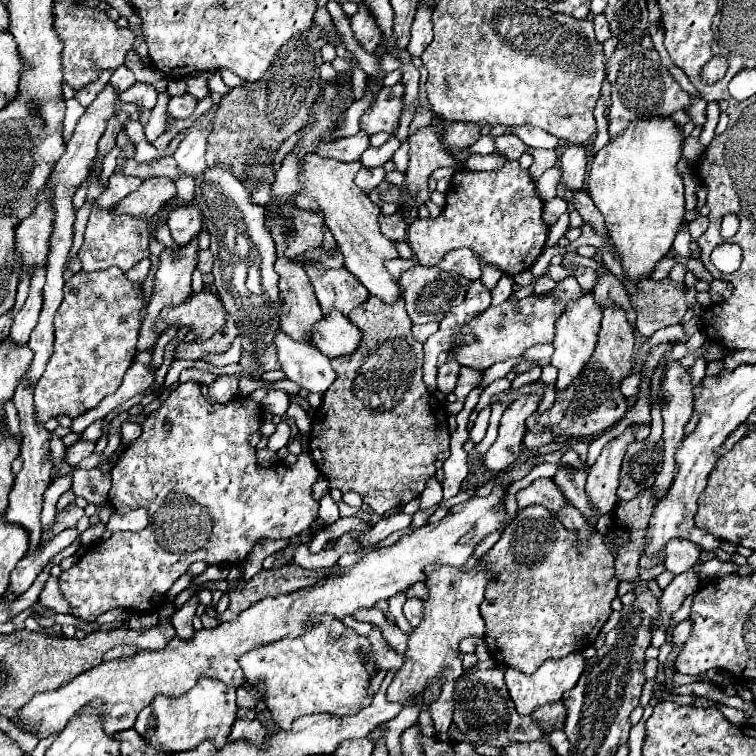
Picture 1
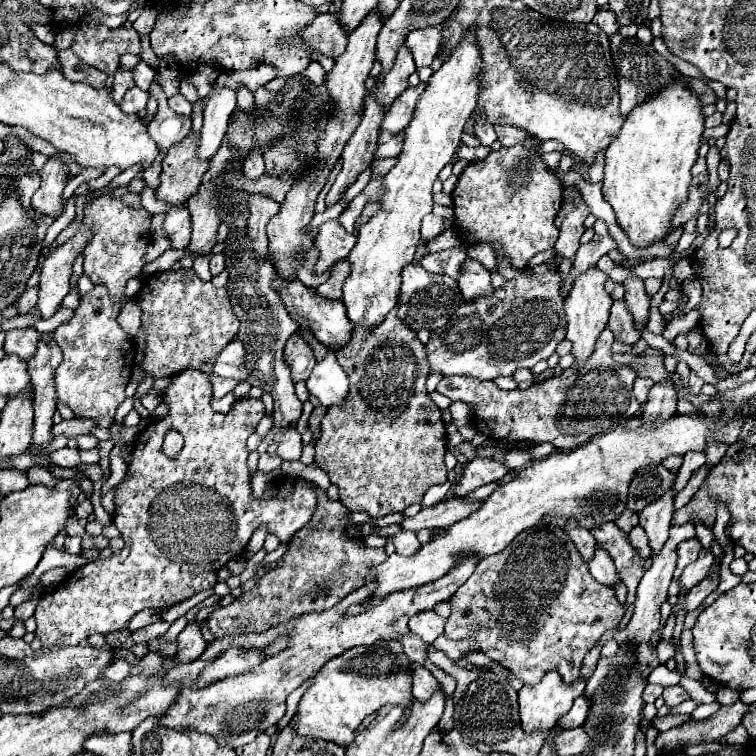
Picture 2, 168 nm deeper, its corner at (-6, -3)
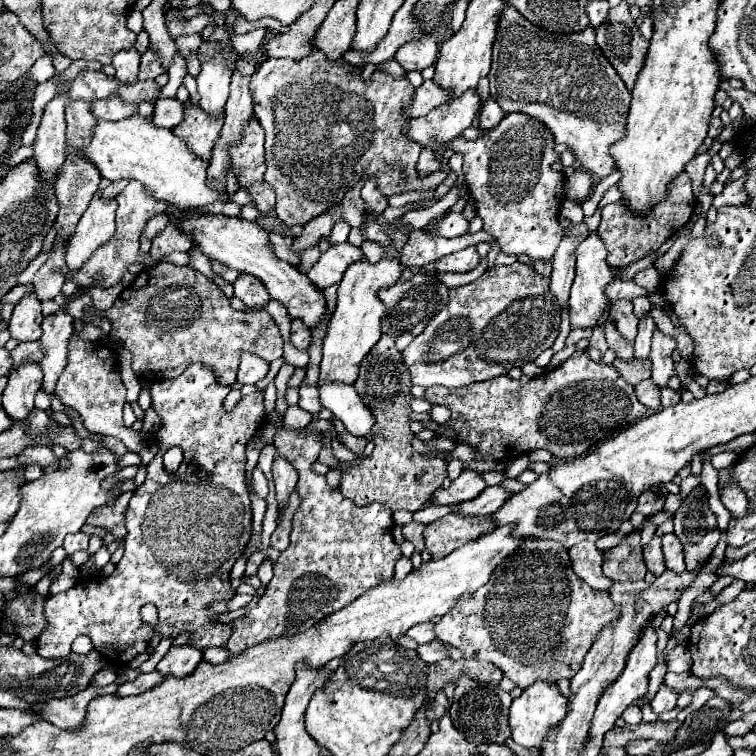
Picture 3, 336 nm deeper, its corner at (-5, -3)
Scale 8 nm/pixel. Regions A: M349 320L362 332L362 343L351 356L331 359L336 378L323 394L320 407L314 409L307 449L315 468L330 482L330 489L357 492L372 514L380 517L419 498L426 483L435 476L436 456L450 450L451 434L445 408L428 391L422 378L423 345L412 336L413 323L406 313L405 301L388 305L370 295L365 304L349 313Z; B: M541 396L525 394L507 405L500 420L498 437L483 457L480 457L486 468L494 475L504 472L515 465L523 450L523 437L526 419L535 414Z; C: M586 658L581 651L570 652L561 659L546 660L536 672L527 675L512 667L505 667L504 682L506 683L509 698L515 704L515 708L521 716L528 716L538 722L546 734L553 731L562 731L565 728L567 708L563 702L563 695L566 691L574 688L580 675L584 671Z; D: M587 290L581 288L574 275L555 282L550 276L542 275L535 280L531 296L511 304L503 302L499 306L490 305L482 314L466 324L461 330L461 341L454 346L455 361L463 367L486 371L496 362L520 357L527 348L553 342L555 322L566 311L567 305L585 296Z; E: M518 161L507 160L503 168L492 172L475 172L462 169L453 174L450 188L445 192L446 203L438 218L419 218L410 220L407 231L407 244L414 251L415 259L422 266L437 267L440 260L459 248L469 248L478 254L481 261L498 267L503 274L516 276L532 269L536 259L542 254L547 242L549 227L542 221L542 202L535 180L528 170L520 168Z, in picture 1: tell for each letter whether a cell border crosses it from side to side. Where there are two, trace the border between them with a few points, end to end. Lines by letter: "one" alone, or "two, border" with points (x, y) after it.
A: one
B: one
C: two, border (562, 699), (544, 703), (538, 706), (531, 714)
D: two, border (557, 282), (550, 291), (541, 295), (531, 296)
E: one

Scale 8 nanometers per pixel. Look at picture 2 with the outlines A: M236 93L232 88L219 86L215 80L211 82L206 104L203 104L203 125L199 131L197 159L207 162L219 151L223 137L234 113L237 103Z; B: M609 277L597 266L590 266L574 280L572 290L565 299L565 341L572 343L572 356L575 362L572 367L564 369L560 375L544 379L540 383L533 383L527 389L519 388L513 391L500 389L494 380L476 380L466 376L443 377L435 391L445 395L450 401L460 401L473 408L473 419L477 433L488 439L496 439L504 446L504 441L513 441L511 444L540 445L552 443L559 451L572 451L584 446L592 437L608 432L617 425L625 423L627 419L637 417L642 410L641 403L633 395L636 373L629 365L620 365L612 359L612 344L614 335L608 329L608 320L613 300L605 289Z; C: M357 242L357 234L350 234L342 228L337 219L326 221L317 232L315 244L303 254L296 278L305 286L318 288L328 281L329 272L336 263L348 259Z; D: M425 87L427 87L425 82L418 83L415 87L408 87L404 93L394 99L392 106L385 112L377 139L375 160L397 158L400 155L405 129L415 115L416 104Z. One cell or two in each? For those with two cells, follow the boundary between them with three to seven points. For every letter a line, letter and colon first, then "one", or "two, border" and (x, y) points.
A: one
B: two, border (607, 326), (599, 333), (586, 361), (579, 367), (573, 366)
C: two, border (315, 244), (317, 257), (313, 269), (319, 274), (325, 271), (328, 272)
D: two, border (380, 130), (386, 130), (389, 133), (404, 131)

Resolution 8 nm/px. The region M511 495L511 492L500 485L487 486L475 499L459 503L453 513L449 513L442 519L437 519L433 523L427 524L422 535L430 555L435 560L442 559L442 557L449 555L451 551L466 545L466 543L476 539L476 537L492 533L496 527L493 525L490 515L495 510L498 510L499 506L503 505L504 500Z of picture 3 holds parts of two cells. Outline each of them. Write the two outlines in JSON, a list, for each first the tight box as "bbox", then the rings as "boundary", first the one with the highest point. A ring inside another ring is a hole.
[{"bbox":[453,485,511,517],"boundary":[[[500,485],[487,486],[475,499],[459,503],[453,513],[461,517],[486,517],[498,510],[504,500],[511,495],[511,492]]]},{"bbox":[422,513,496,560],"boundary":[[[449,513],[442,519],[427,524],[422,535],[426,549],[437,560],[480,535],[492,533],[494,529],[496,527],[493,525],[490,515],[461,517],[457,513]]]}]

